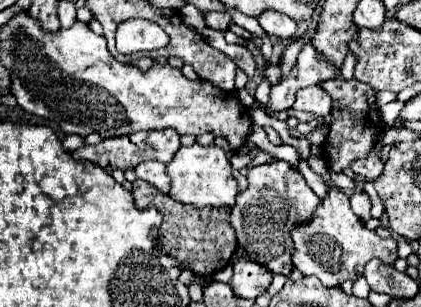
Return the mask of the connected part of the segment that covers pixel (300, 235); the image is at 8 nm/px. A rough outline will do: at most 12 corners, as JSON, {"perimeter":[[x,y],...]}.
{"perimeter":[[335,187],[293,227],[293,265],[327,287],[359,279],[381,239]]}

